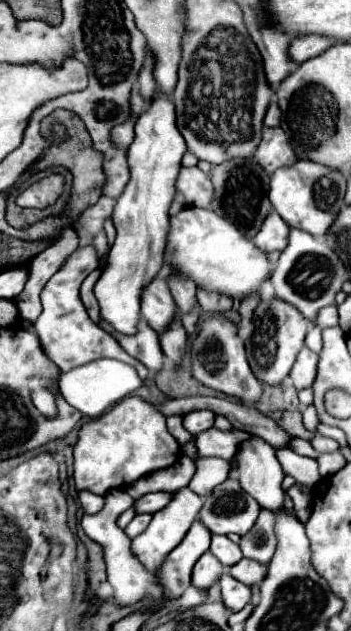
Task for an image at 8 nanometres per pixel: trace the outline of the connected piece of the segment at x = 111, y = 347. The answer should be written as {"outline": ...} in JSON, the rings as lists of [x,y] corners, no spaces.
{"outline":[[[83,246],[77,248],[71,256],[67,256],[67,260],[63,262],[63,266],[59,268],[59,272],[55,272],[55,276],[51,276],[51,280],[45,284],[43,292],[41,292],[41,304],[43,304],[43,312],[39,316],[39,320],[35,322],[35,330],[39,334],[41,346],[45,348],[47,356],[61,368],[61,372],[67,372],[73,366],[81,366],[93,360],[101,358],[117,358],[123,362],[129,362],[131,366],[137,368],[139,378],[147,378],[147,368],[143,368],[143,364],[139,364],[139,360],[135,360],[133,356],[129,356],[127,352],[123,352],[123,348],[119,346],[119,342],[109,336],[107,332],[103,332],[87,314],[81,298],[79,298],[79,286],[81,282],[99,266],[99,256],[97,256],[97,248],[95,246]]]}

